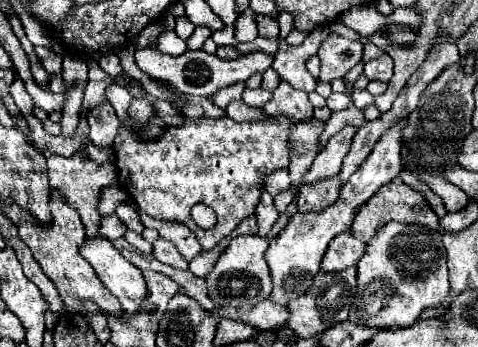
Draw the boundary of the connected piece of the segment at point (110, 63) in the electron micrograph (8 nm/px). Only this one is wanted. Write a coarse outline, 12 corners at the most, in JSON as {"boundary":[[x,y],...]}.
{"boundary":[[117,53],[99,57],[99,67],[111,75],[123,75]]}

